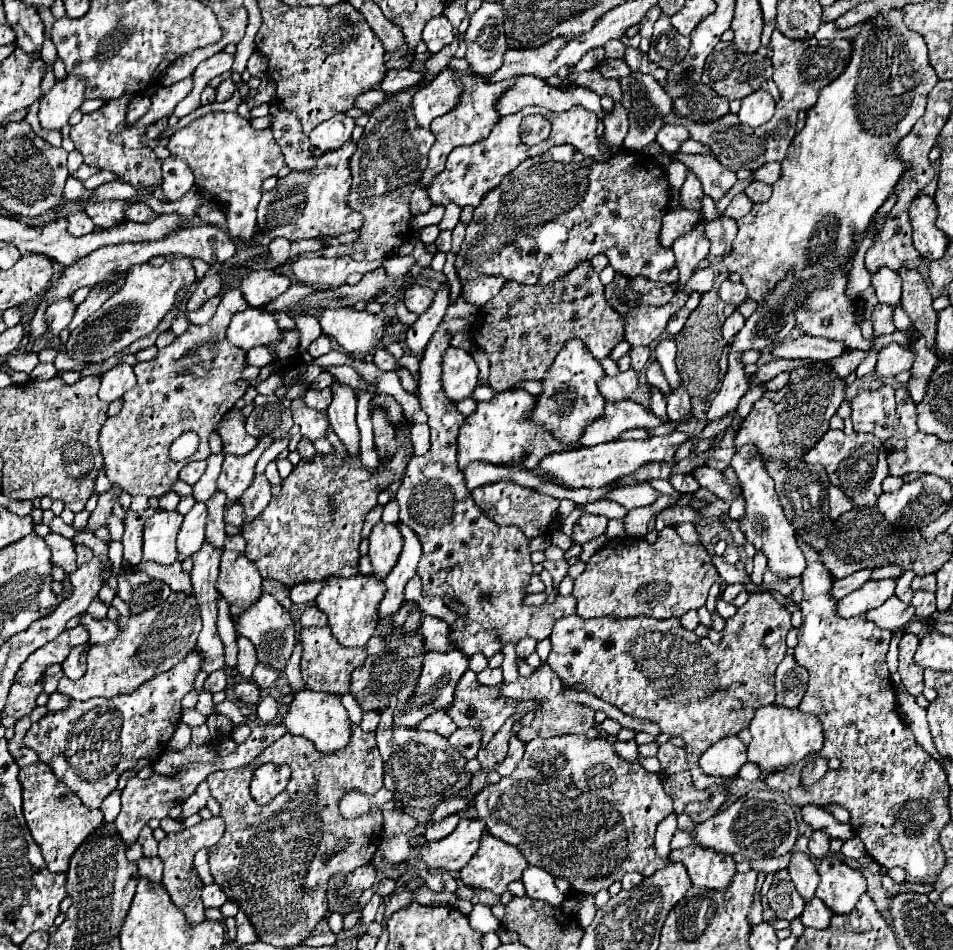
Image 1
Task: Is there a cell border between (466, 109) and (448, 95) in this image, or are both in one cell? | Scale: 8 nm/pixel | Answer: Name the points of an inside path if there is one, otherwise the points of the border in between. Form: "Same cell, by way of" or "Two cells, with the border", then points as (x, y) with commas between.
Two cells, with the border (429, 129), (432, 121), (436, 117), (441, 117), (454, 109), (462, 96), (463, 87), (461, 81), (455, 78), (453, 70)

